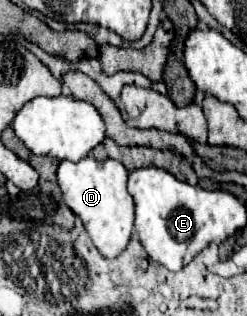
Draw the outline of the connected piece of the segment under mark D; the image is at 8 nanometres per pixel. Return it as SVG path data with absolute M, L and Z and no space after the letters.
M91 156L79 160L77 164L63 160L57 168L57 180L65 204L73 210L75 216L81 218L95 248L105 258L117 258L127 248L133 234L135 204L127 192L127 176L129 172L121 162L117 160L97 162Z

